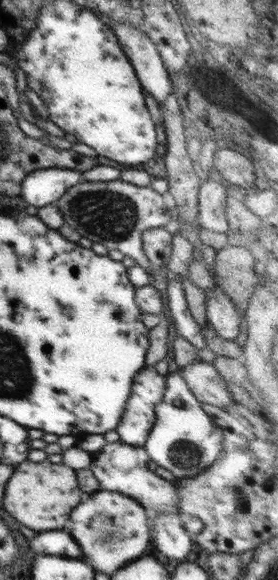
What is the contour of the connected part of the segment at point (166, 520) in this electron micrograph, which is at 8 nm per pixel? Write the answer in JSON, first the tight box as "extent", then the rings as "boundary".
{"extent":[151,513,191,563],"boundary":[[[160,513],[155,518],[155,527],[151,531],[154,538],[153,546],[157,549],[158,553],[161,553],[163,557],[169,560],[175,560],[181,563],[181,560],[191,559],[191,539],[189,538],[189,531],[187,531],[181,524],[179,514]]]}

